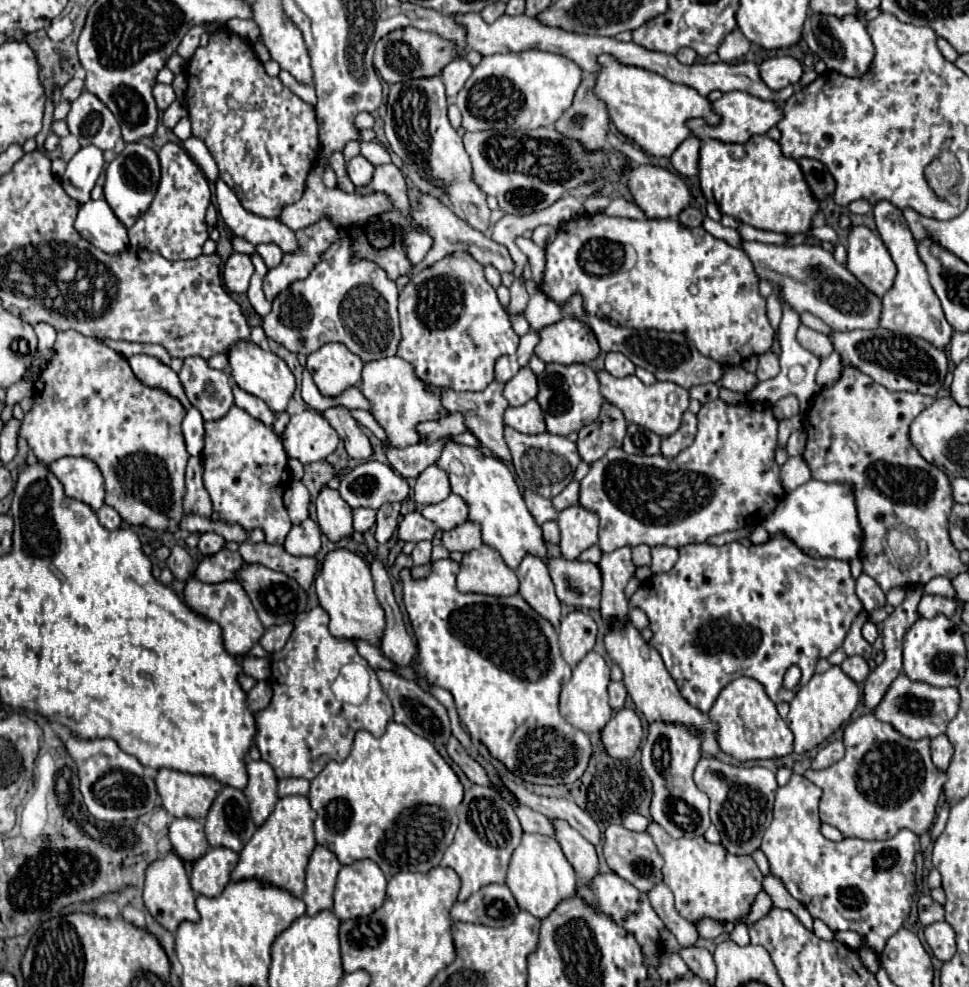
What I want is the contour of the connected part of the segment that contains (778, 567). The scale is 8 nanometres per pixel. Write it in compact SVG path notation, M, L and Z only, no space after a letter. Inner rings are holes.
M780 531L762 545L746 547L736 541L722 547L706 543L684 545L680 547L676 565L668 573L652 575L642 581L638 591L630 597L630 605L640 607L648 615L648 627L652 629L650 645L662 655L682 697L706 713L714 705L720 689L726 687L736 673L752 675L752 679L760 681L774 703L790 703L796 691L814 675L818 659L828 657L842 645L852 621L862 611L854 583L846 561L808 557ZM790 665L800 667L802 679L796 689L786 691L782 679Z

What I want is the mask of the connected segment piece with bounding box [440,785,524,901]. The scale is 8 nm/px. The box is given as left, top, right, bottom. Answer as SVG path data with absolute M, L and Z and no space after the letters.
M472 785L464 793L464 801L458 807L458 831L452 845L446 849L440 865L450 867L462 879L458 901L466 901L480 887L490 883L504 883L506 869L514 849L520 845L524 835L520 821L510 803L506 803L496 791L480 785Z

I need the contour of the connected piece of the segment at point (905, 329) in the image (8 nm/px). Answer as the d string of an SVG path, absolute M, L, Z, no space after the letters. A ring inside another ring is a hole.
M880 201L874 205L874 221L876 221L876 229L878 229L884 245L888 247L888 251L898 267L892 289L882 297L882 327L886 327L890 331L900 331L906 335L922 337L922 339L930 341L934 347L944 349L950 343L952 327L948 325L948 321L944 317L940 299L932 291L924 261L918 255L916 241L912 237L908 223L904 223L902 211L888 201Z

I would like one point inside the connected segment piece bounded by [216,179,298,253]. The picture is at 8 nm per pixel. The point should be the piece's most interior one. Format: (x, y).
(255, 229)

